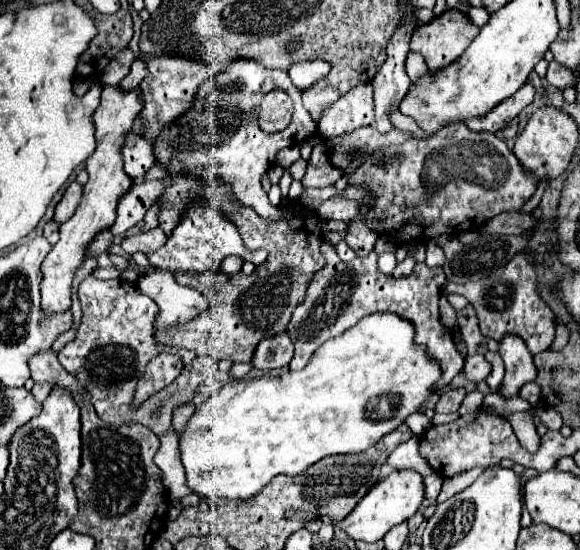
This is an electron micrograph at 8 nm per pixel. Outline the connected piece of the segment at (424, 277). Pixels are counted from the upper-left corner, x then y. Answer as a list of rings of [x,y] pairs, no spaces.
[[[324,241],[320,249],[328,265],[314,275],[304,303],[294,309],[294,315],[288,325],[288,335],[296,345],[290,369],[296,371],[296,369],[306,367],[306,361],[310,361],[310,357],[320,345],[324,345],[328,339],[336,335],[342,335],[350,327],[354,327],[362,317],[376,311],[388,311],[388,313],[396,313],[398,317],[414,325],[416,329],[414,343],[424,345],[428,359],[434,359],[442,367],[442,375],[438,383],[434,385],[434,389],[436,391],[444,389],[454,379],[454,375],[460,373],[464,365],[464,357],[456,351],[452,331],[440,323],[440,315],[438,315],[438,299],[446,283],[446,275],[442,267],[430,269],[424,263],[416,263],[416,269],[410,277],[394,279],[392,275],[384,275],[378,269],[378,263],[376,263],[378,255],[374,251],[362,259],[344,263],[342,259],[338,259],[330,243]]]

